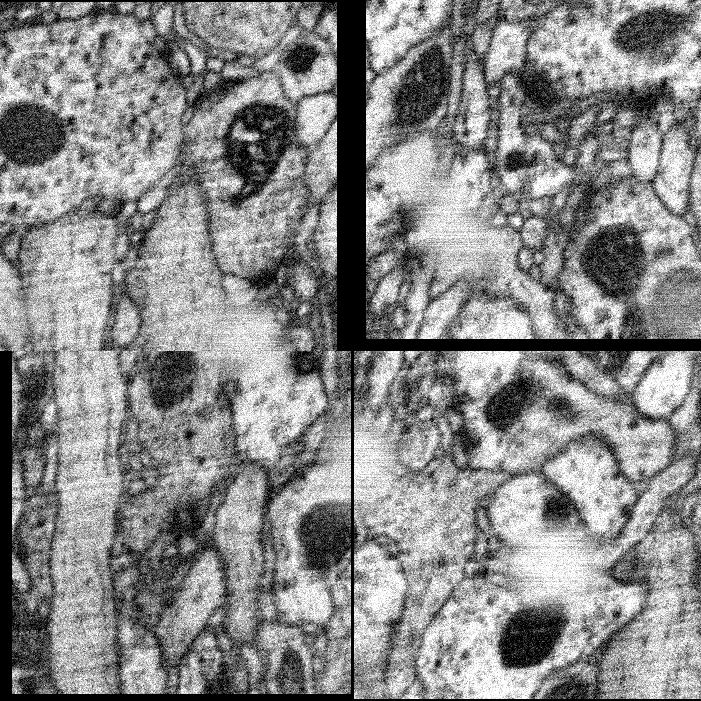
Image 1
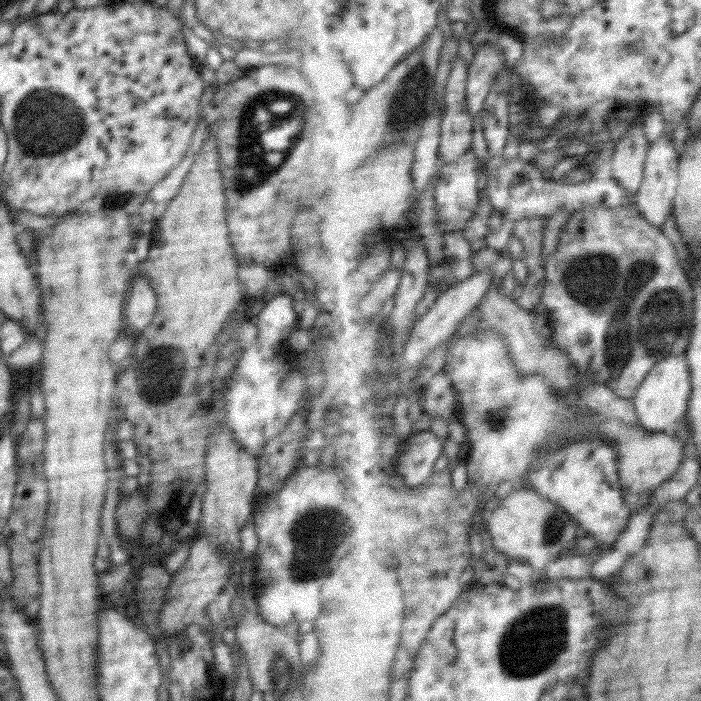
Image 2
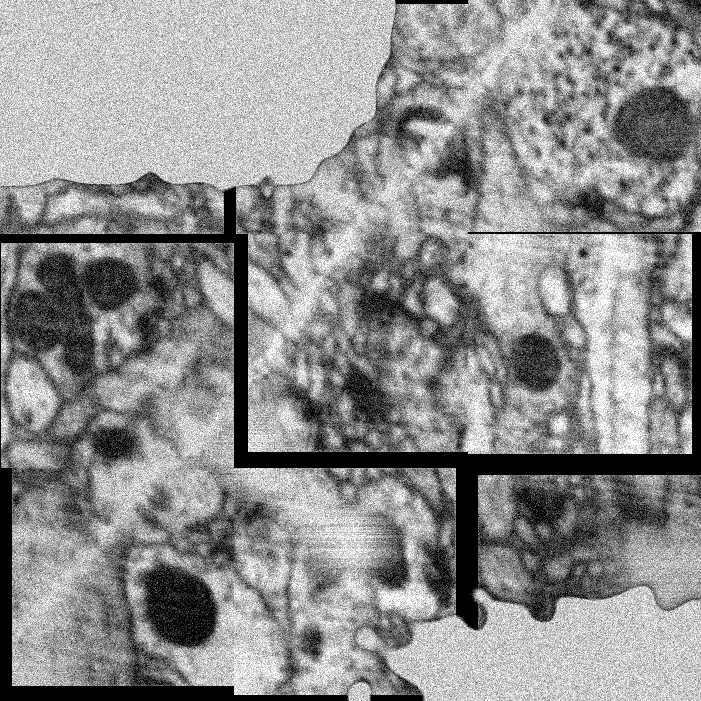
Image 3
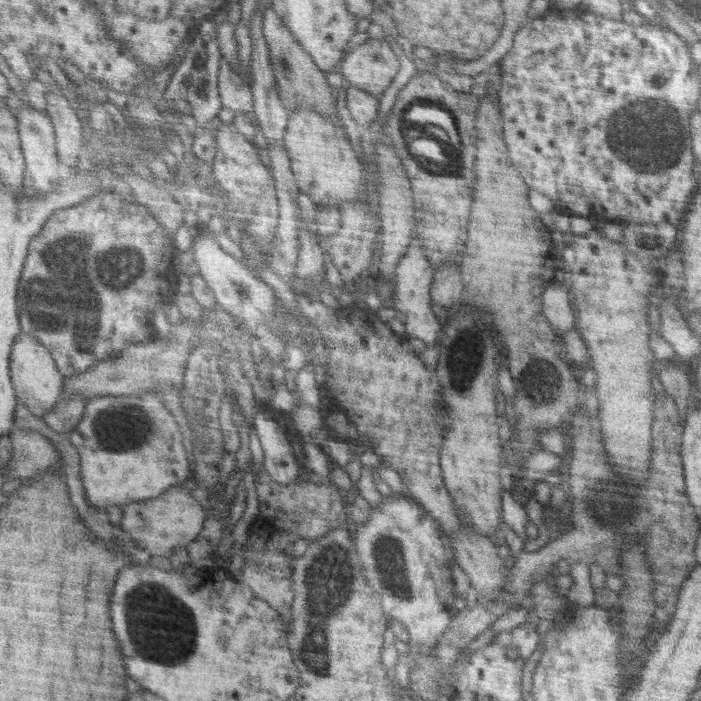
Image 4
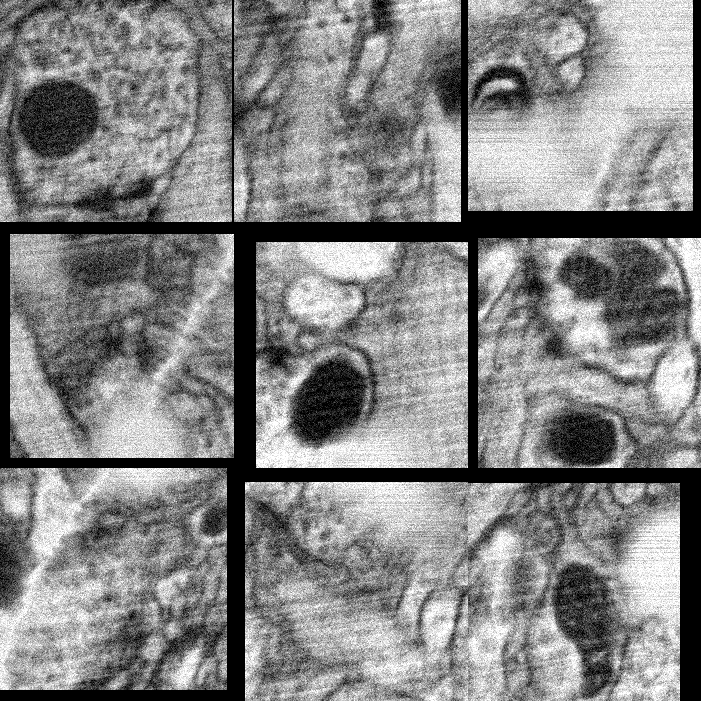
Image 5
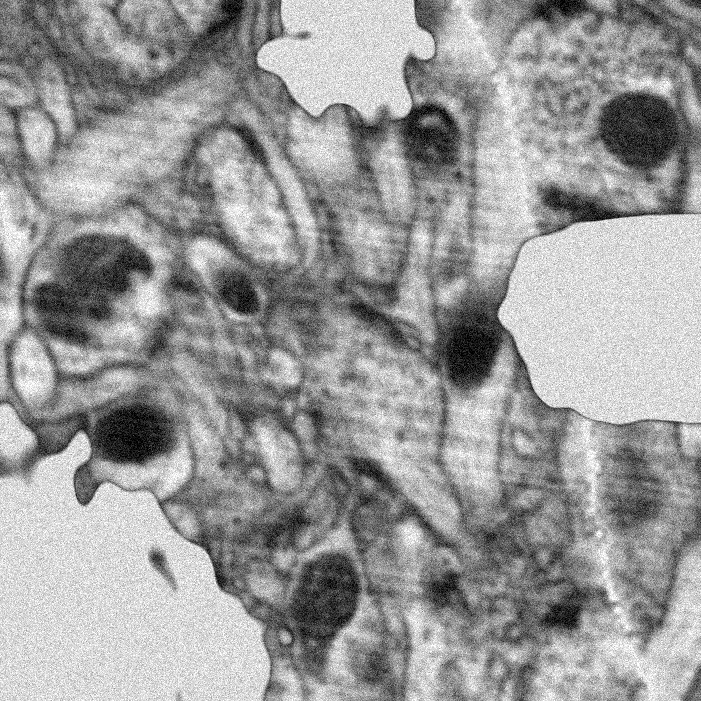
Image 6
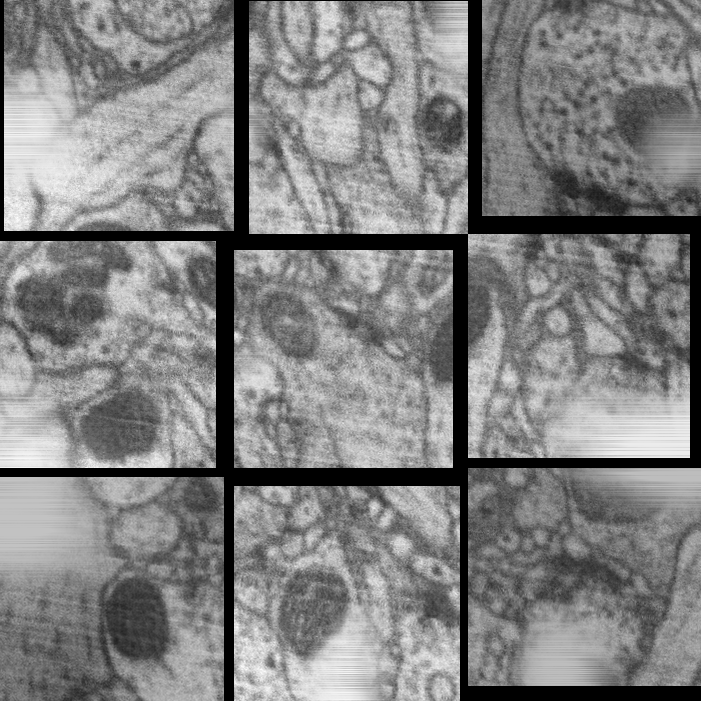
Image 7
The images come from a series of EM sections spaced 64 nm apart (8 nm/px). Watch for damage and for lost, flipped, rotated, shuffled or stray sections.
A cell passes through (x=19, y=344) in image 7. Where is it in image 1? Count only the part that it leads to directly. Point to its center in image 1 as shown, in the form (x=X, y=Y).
(x=661, y=387)

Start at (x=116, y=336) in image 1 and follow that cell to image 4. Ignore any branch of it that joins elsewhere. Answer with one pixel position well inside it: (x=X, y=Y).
(x=558, y=309)

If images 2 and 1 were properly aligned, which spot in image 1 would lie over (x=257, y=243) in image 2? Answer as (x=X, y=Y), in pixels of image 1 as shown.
(x=243, y=254)

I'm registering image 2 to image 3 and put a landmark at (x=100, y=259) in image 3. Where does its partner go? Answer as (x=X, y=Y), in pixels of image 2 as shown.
(x=595, y=254)

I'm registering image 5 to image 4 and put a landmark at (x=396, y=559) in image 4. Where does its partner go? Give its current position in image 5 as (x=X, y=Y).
(x=513, y=580)

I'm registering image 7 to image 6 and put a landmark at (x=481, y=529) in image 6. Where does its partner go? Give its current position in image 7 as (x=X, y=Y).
(x=478, y=505)

